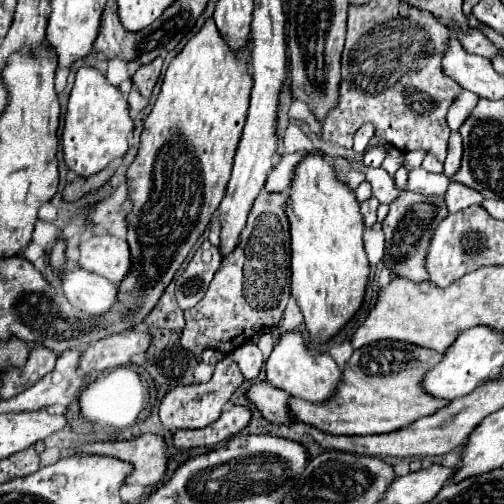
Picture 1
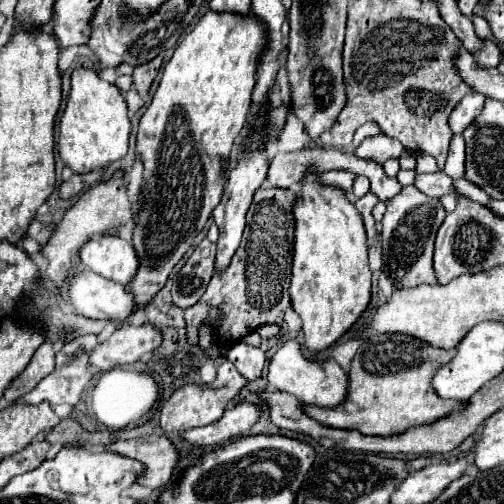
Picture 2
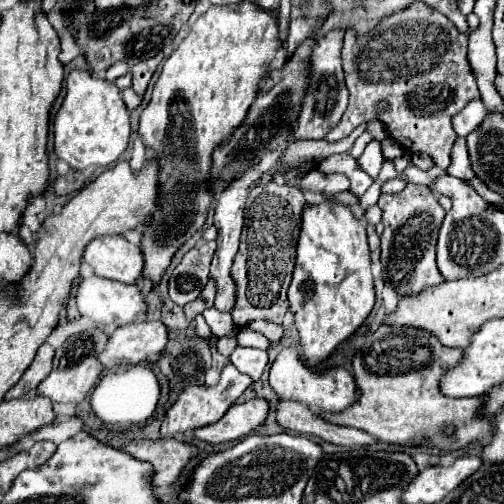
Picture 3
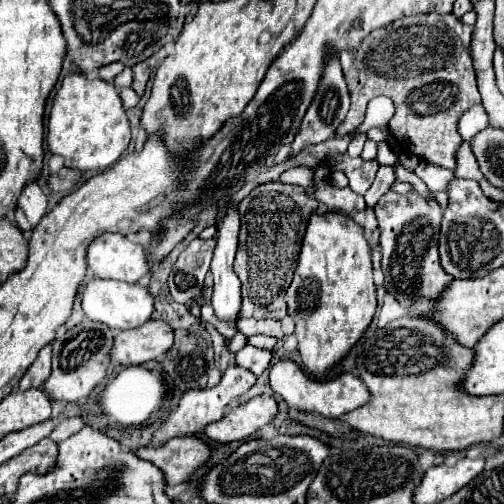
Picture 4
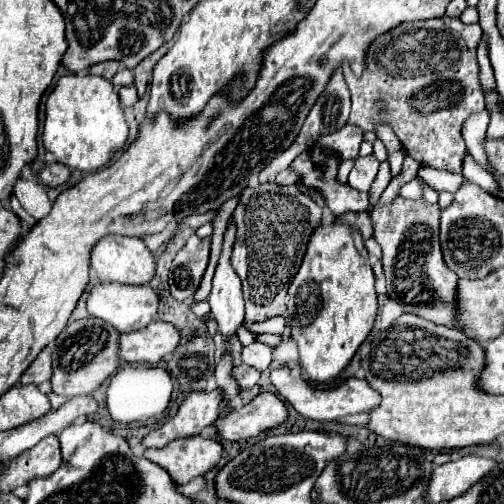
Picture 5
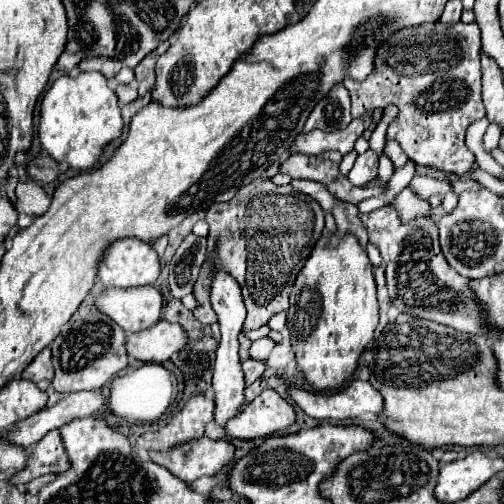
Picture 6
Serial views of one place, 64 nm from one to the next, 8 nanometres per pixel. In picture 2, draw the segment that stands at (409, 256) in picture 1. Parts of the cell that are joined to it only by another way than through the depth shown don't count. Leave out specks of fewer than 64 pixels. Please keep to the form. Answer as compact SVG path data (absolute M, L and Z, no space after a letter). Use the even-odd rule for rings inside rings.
M408 186L402 188L400 194L386 200L386 214L382 218L382 272L392 280L394 288L414 288L420 284L436 284L434 268L432 268L432 252L434 252L434 238L444 222L444 208L438 198L430 198L424 194L408 196Z

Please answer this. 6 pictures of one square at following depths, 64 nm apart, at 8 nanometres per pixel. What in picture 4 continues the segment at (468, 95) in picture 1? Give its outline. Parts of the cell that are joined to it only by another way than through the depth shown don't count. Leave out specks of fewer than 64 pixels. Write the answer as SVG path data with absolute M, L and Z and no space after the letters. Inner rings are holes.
M480 104L472 106L458 122L458 132L468 144L472 142L472 136L476 136L476 132L482 132L484 128L488 128L488 114Z

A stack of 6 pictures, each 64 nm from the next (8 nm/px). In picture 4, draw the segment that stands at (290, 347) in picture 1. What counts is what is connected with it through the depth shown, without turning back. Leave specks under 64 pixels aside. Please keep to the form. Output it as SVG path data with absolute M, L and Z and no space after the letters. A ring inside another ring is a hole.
M282 360L276 362L270 368L270 386L276 394L280 394L290 408L296 408L300 412L316 412L324 418L340 418L364 404L368 404L370 400L370 392L366 388L366 384L360 380L360 376L354 374L342 374L336 380L328 380L328 382L316 382L312 378L308 378L294 362L290 360Z

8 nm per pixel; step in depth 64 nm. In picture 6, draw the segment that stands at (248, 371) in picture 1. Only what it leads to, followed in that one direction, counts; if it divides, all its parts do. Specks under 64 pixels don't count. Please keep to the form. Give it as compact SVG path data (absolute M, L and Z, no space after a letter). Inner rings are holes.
M270 336L260 338L260 340L252 342L252 348L250 348L250 358L256 358L256 360L264 360L264 362L266 362L266 358L268 358L270 350L274 348L274 344L276 344L276 342L274 342Z

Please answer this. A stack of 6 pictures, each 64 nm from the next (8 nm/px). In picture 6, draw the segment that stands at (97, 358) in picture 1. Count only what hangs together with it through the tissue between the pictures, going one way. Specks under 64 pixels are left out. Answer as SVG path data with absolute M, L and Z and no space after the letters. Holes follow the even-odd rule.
M160 320L152 328L130 334L126 338L128 354L140 362L166 362L188 342L188 334L180 324Z

